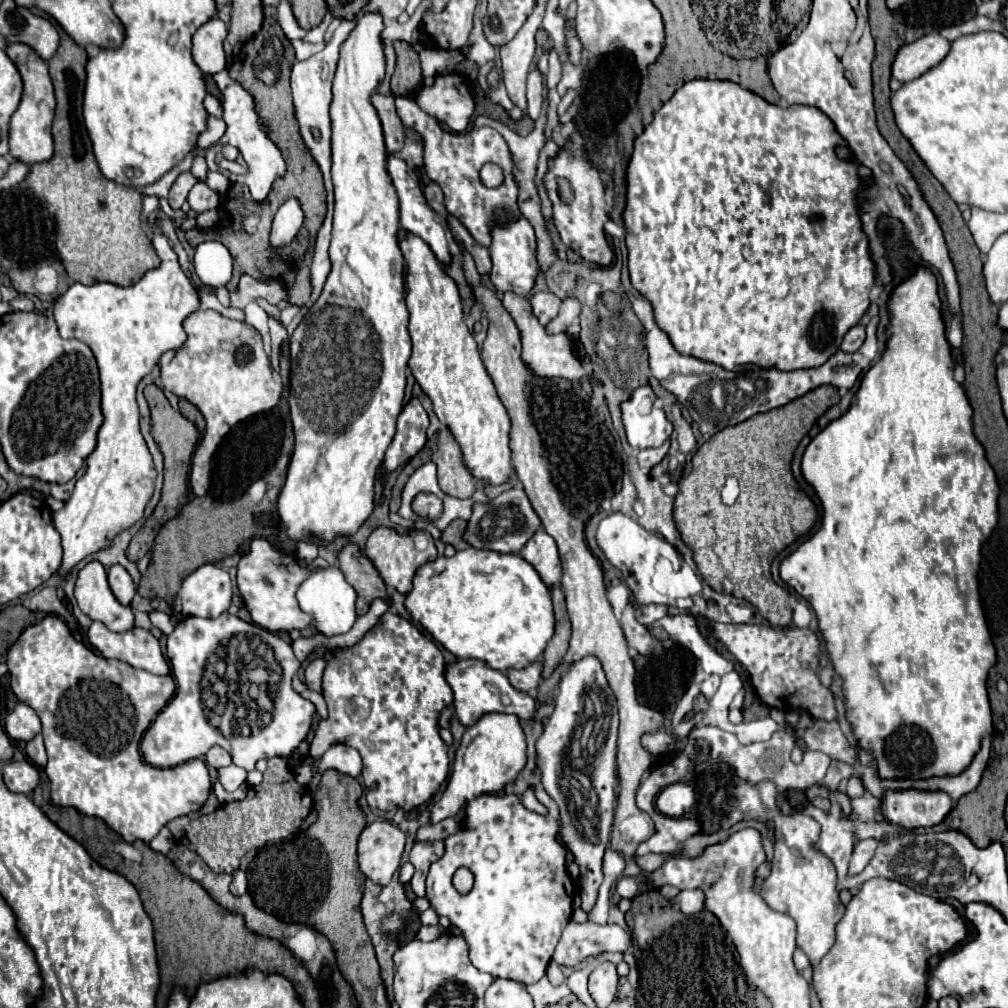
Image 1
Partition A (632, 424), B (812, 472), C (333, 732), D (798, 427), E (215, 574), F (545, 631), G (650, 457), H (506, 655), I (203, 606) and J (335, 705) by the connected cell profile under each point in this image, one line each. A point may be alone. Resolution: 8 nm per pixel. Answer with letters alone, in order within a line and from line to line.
A
B
C J
D
E I
F H
G

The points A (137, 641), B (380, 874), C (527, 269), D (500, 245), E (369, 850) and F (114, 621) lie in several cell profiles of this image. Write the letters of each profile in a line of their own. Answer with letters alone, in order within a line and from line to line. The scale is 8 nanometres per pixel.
A
B E
C D
F

